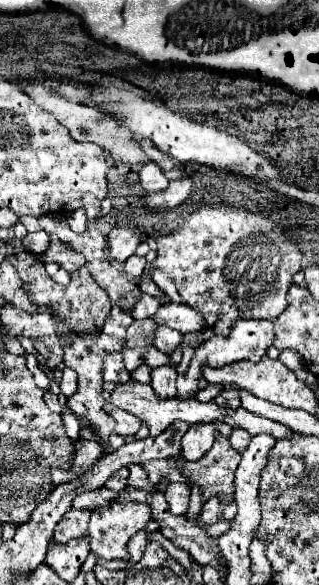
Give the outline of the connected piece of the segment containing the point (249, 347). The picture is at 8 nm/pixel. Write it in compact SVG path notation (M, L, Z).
M239 319L233 323L231 327L231 333L227 337L221 337L221 335L215 335L211 337L209 341L205 341L203 345L199 345L195 349L195 355L191 359L191 365L187 369L185 375L179 375L177 377L177 395L179 397L191 397L199 391L197 387L197 381L201 377L201 365L207 363L211 367L223 367L223 365L229 365L233 361L239 361L239 359L249 359L249 361L259 361L267 349L273 345L275 341L275 331L273 331L273 321L269 319Z

